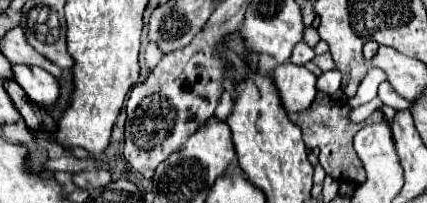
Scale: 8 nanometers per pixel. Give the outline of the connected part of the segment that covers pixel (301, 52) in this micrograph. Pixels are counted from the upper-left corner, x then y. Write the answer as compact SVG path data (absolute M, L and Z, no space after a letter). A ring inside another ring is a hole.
M300 42L300 44L296 44L296 48L294 48L292 56L290 56L290 62L298 64L298 66L304 66L312 58L314 58L314 50L306 42Z

